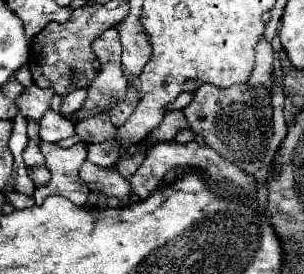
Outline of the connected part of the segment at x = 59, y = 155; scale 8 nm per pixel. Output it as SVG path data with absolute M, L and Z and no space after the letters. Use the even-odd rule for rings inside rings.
M42 142L40 148L42 154L46 156L46 166L52 172L52 180L48 182L48 186L36 188L34 192L36 204L40 206L44 198L60 194L68 198L72 204L84 206L88 198L88 188L82 182L78 182L78 168L87 159L87 146L84 144L83 148L83 143L79 142L70 148L60 148L56 144Z

